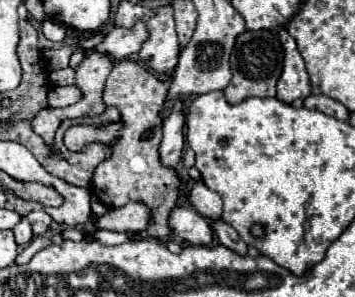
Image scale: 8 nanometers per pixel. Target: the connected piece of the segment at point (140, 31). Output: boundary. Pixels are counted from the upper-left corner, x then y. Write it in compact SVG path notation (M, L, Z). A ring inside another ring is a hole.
M138 22L134 28L126 30L126 28L112 28L104 40L100 44L96 44L94 48L84 50L84 56L90 56L92 52L102 52L114 60L124 60L130 58L134 54L138 54L142 42L146 40L148 32L144 28L142 22Z

